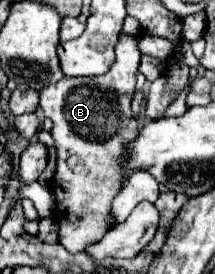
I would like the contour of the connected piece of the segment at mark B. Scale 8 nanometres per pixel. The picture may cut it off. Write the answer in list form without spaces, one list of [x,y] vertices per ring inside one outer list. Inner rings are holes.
[[[120,33],[120,39],[118,39],[118,43],[116,43],[116,61],[114,61],[114,65],[110,67],[108,73],[98,75],[98,77],[78,77],[78,79],[74,79],[74,77],[72,77],[72,79],[70,79],[70,77],[64,77],[64,79],[60,79],[58,83],[48,85],[48,87],[42,89],[42,93],[40,93],[40,107],[42,107],[44,115],[54,121],[54,127],[52,127],[50,133],[52,133],[52,139],[54,139],[54,143],[56,143],[56,173],[54,173],[52,183],[50,183],[50,189],[52,189],[52,193],[54,193],[54,197],[56,197],[54,221],[58,223],[58,229],[60,229],[60,231],[58,231],[58,243],[64,245],[70,253],[80,253],[80,251],[84,251],[86,245],[90,245],[90,241],[98,241],[98,237],[104,237],[104,233],[114,225],[114,219],[112,219],[112,199],[116,197],[118,189],[122,187],[122,167],[120,167],[120,165],[122,165],[122,159],[124,159],[126,153],[128,153],[126,145],[130,145],[130,143],[138,137],[138,121],[136,121],[134,115],[132,115],[130,101],[132,101],[132,95],[134,95],[134,85],[136,85],[136,73],[138,73],[140,57],[142,57],[142,53],[140,53],[140,49],[138,49],[136,37],[134,37],[134,35]]]

